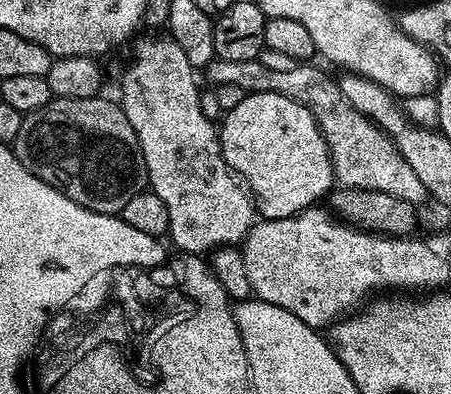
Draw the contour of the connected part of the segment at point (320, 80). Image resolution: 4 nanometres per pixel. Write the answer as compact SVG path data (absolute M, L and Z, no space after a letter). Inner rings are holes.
M218 58L205 67L204 74L214 81L211 83L215 87L240 84L240 88L252 94L276 92L280 96L288 96L304 104L304 108L312 112L324 136L332 160L334 177L339 187L375 190L415 204L427 201L428 195L424 184L420 184L416 172L408 168L408 160L404 160L393 138L381 126L371 122L365 114L349 106L342 95L342 89L338 87L333 77L330 79L324 71L310 65L314 64L300 64L288 72L276 72L273 68L264 68L264 64L260 64L257 60L237 62Z

